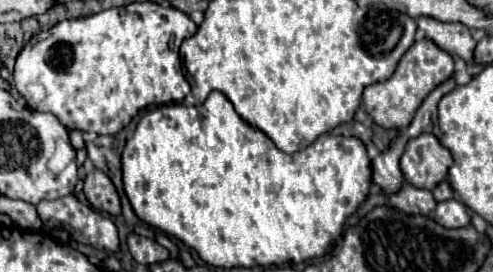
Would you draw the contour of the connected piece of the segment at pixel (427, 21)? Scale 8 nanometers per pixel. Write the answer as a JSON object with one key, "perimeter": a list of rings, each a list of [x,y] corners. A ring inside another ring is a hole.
{"perimeter":[[[419,17],[417,25],[437,47],[461,57],[465,63],[473,63],[473,49],[477,47],[477,41],[473,39],[469,27],[461,23],[441,23],[431,17]]]}

